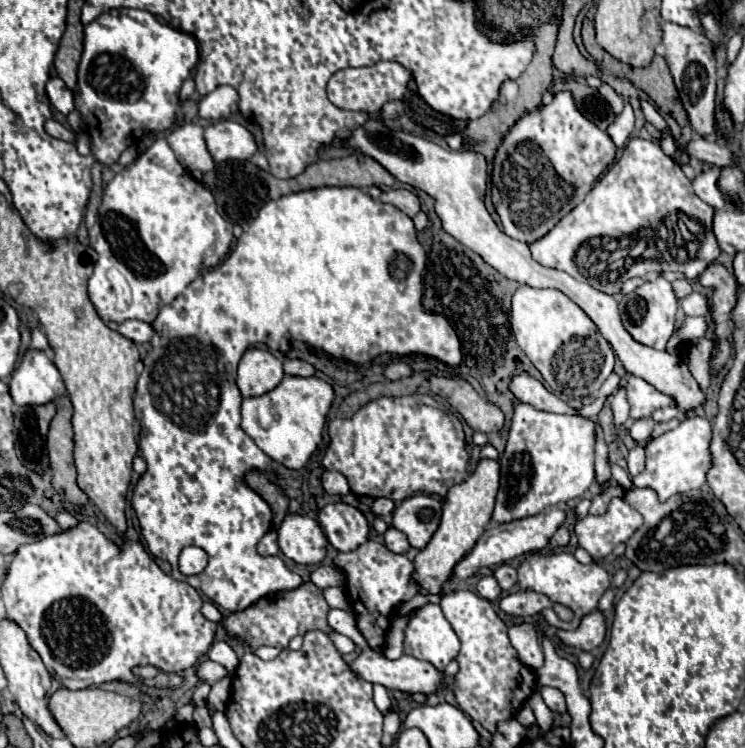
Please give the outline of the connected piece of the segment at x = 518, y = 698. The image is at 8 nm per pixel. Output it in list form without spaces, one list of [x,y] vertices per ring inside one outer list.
[[[458,588],[442,596],[440,608],[462,644],[456,656],[460,670],[454,676],[452,684],[458,708],[472,720],[478,720],[488,732],[494,732],[496,724],[514,718],[520,706],[534,692],[534,674],[532,670],[522,666],[514,646],[510,644],[508,626],[496,616],[492,604],[486,598]]]

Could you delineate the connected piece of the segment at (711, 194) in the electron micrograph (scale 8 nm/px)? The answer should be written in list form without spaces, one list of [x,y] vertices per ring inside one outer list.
[[[710,168],[708,172],[702,172],[694,178],[692,186],[698,198],[702,198],[706,204],[710,204],[716,210],[724,210],[726,202],[724,202],[724,194],[718,188],[718,178],[720,178],[720,170],[718,168]]]

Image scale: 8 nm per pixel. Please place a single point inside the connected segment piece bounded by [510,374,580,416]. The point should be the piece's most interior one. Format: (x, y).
(527, 389)

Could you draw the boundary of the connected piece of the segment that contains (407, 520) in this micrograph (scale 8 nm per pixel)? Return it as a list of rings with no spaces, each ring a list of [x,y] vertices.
[[[414,494],[396,506],[392,512],[392,526],[408,536],[412,548],[422,550],[438,528],[440,512],[440,500],[426,494]]]

